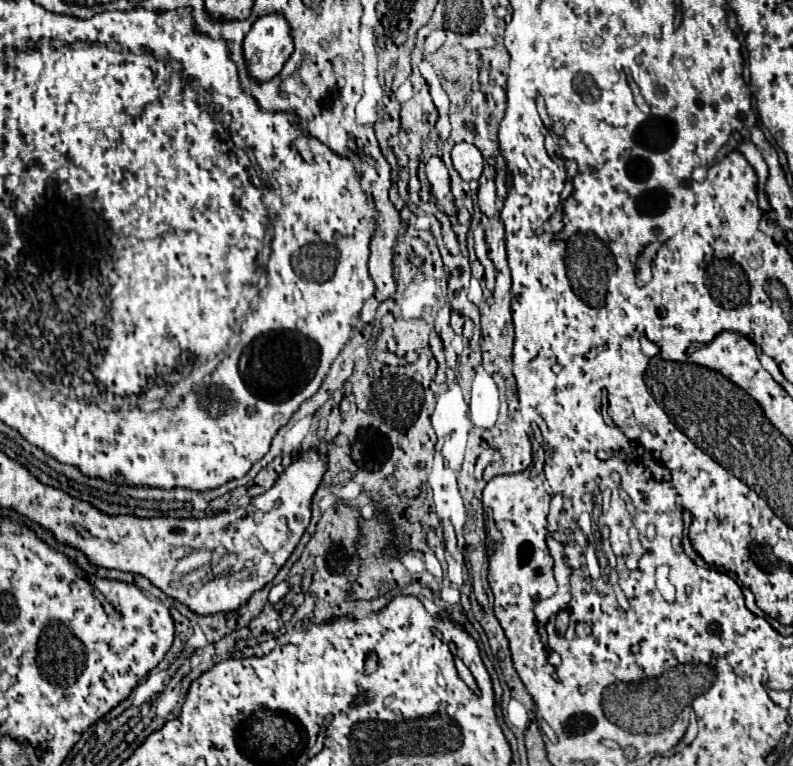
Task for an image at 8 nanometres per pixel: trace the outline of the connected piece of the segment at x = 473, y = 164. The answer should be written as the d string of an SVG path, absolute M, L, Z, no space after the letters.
M467 142L455 144L453 152L451 152L451 158L453 158L455 170L459 172L459 176L465 182L477 180L481 176L481 172L483 172L483 156L473 144L467 144Z

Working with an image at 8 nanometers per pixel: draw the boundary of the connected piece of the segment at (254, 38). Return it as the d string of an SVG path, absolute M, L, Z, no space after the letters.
M279 14L259 18L243 40L243 56L253 80L269 82L277 76L293 52L289 24Z

